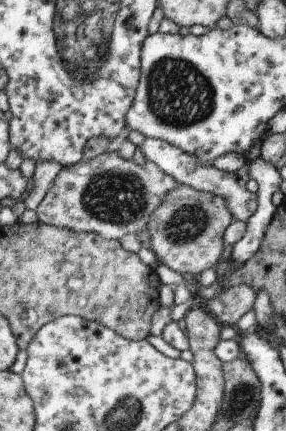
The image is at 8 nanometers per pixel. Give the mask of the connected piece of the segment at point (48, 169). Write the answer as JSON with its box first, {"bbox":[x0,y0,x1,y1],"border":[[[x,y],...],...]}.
{"bbox":[22,159,62,210],"border":[[[52,159],[36,162],[33,175],[31,176],[33,184],[31,184],[30,190],[28,190],[22,200],[25,210],[36,210],[40,200],[44,198],[44,194],[52,186],[54,178],[62,168],[59,162]]]}

